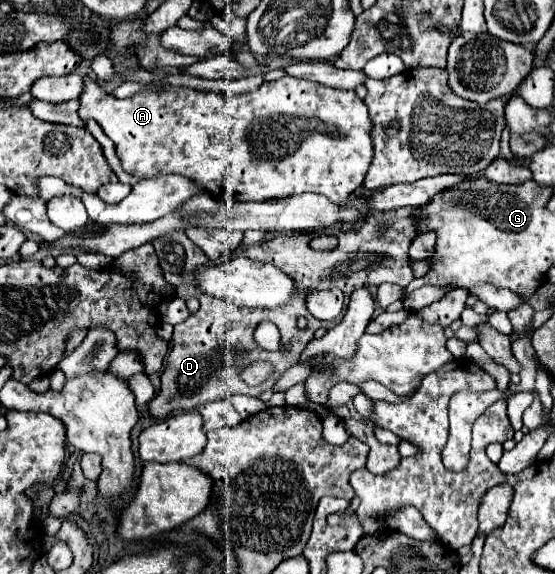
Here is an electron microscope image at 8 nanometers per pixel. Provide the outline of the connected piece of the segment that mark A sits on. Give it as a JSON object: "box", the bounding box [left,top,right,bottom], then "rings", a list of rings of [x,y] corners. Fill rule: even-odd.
{"box":[79,75,373,203],"rings":[[[285,75],[279,81],[263,83],[257,91],[243,95],[159,85],[127,99],[117,99],[105,93],[97,81],[89,77],[83,77],[83,81],[85,91],[79,97],[79,115],[85,121],[95,119],[115,143],[123,169],[143,179],[175,173],[193,179],[213,197],[225,195],[237,201],[283,199],[309,191],[325,195],[333,203],[347,203],[349,195],[361,187],[373,159],[373,145],[367,133],[371,129],[371,119],[367,105],[355,95],[355,91],[331,89],[321,83],[309,83],[307,79]]]}

